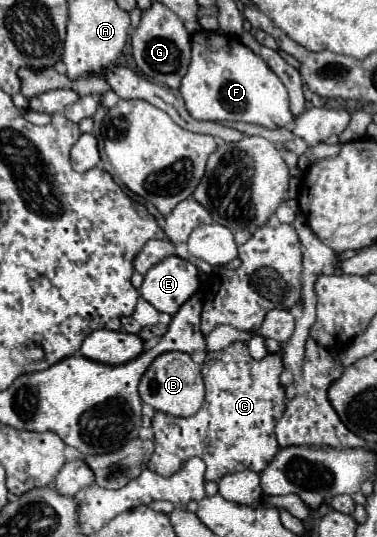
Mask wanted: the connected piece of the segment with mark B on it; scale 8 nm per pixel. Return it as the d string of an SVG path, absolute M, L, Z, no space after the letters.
M170 351L156 357L140 381L140 397L156 411L178 417L194 415L204 403L204 381L202 381L200 365L194 363L188 353L178 353L178 351Z

